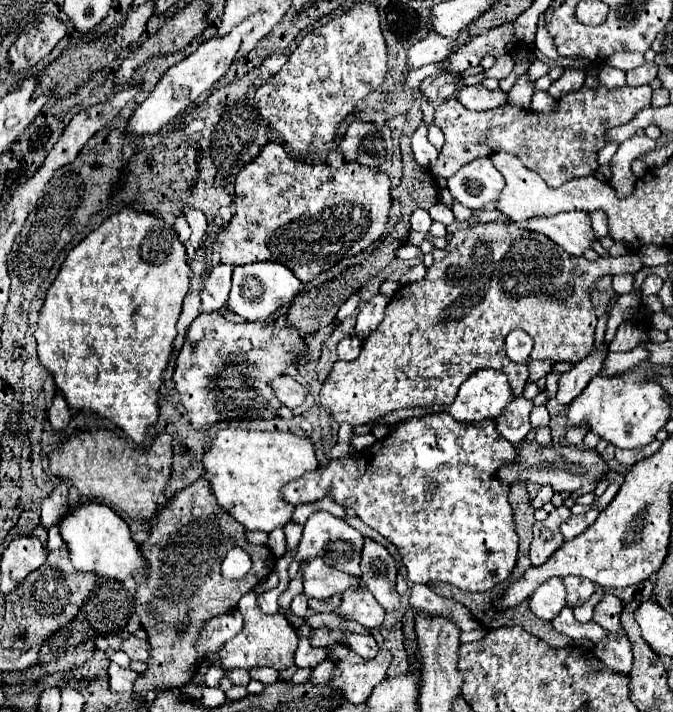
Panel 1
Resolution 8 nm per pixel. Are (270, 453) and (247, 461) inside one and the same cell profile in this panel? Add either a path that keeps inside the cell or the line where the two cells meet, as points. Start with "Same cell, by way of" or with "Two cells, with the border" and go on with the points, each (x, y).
Same cell, by way of (258, 454)

